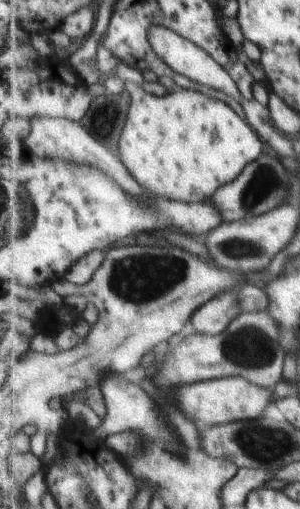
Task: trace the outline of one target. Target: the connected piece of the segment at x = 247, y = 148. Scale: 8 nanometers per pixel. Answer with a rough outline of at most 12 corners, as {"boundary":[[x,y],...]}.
{"boundary":[[219,94],[134,97],[119,158],[151,194],[206,201],[264,153]]}

